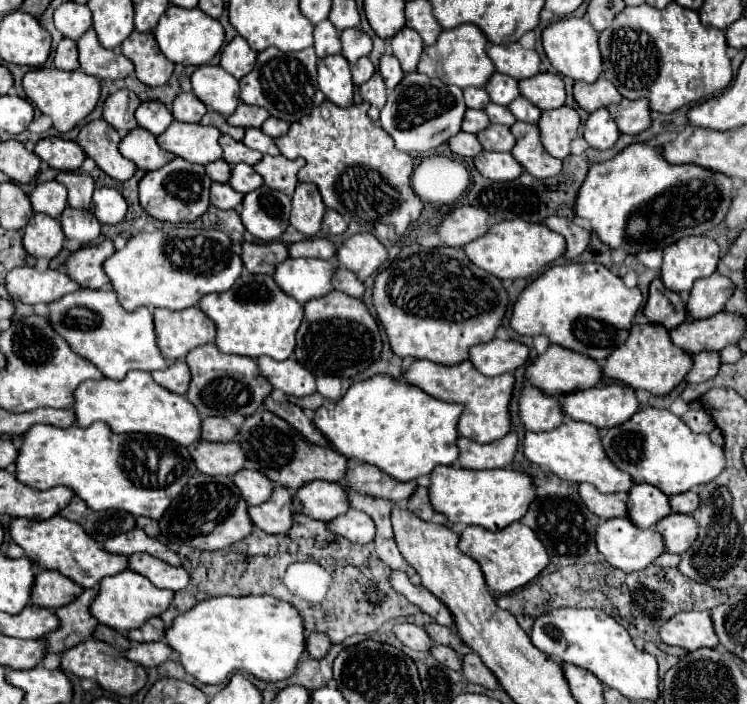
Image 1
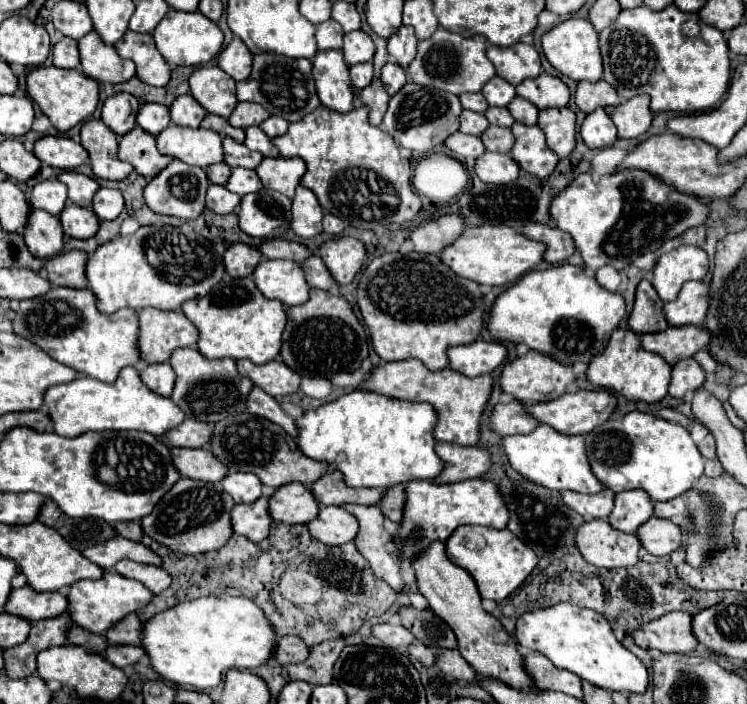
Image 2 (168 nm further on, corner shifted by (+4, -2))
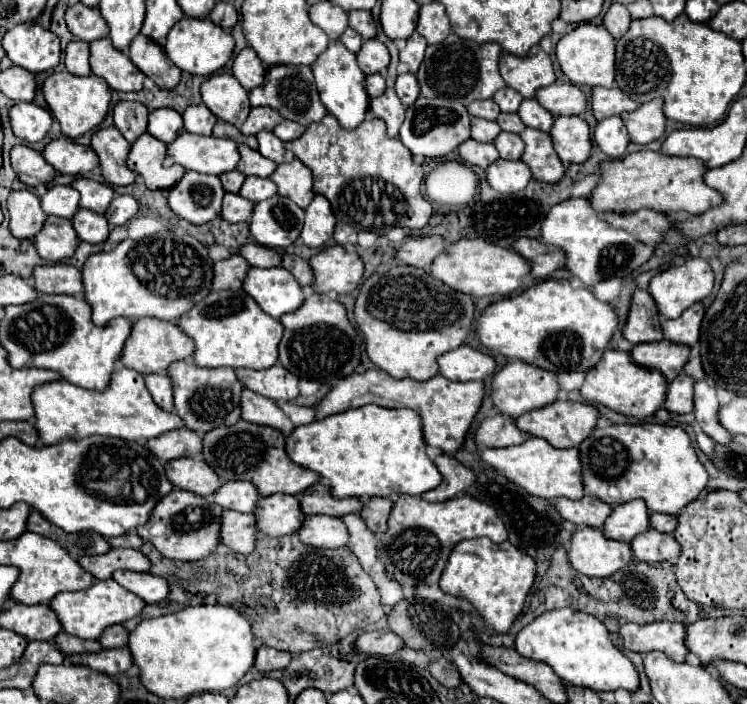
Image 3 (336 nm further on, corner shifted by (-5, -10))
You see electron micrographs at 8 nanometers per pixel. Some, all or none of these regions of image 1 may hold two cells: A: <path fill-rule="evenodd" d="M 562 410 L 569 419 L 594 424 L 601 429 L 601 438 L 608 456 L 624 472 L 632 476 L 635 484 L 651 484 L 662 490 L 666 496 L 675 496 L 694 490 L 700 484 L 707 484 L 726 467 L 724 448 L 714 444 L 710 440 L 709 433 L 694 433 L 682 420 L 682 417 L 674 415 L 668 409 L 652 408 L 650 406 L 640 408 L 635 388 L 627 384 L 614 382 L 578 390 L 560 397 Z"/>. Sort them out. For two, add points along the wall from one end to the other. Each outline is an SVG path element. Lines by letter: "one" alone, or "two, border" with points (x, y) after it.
A: two, border (641, 408), (623, 423), (601, 429)

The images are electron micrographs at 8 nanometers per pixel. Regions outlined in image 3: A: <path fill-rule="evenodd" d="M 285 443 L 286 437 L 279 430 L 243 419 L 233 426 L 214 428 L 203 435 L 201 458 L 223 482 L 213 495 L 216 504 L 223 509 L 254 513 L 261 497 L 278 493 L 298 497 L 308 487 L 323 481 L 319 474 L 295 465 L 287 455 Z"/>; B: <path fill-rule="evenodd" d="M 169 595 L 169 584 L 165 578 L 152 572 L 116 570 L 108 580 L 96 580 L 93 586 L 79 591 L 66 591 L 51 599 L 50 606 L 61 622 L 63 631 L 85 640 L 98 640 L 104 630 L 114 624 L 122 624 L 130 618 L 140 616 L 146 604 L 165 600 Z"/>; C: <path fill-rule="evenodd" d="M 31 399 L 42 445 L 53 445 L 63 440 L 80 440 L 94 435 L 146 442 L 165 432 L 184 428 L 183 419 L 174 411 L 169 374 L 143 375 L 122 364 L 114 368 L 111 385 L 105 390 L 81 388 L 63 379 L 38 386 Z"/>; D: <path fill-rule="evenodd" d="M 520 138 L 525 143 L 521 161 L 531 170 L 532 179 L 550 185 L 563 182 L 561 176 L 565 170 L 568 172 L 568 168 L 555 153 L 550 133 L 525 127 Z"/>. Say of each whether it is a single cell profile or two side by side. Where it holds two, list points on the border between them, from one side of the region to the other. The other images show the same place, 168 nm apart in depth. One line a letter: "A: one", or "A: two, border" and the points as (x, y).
A: two, border (223, 482), (228, 479), (246, 479), (254, 485), (262, 496)
B: two, border (111, 577), (129, 590), (146, 603)
C: two, border (144, 375), (143, 385), (151, 398), (166, 411), (173, 411)
D: one

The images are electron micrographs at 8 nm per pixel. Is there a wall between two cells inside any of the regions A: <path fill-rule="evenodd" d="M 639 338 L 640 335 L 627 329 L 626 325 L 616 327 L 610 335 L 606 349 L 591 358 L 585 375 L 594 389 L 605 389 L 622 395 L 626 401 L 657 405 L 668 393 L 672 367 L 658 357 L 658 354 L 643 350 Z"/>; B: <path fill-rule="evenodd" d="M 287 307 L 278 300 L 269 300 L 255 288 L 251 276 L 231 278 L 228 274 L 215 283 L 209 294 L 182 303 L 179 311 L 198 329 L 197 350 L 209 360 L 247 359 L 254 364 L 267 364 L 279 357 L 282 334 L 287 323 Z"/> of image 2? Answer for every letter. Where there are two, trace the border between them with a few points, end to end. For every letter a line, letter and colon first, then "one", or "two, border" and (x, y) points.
A: one
B: one

